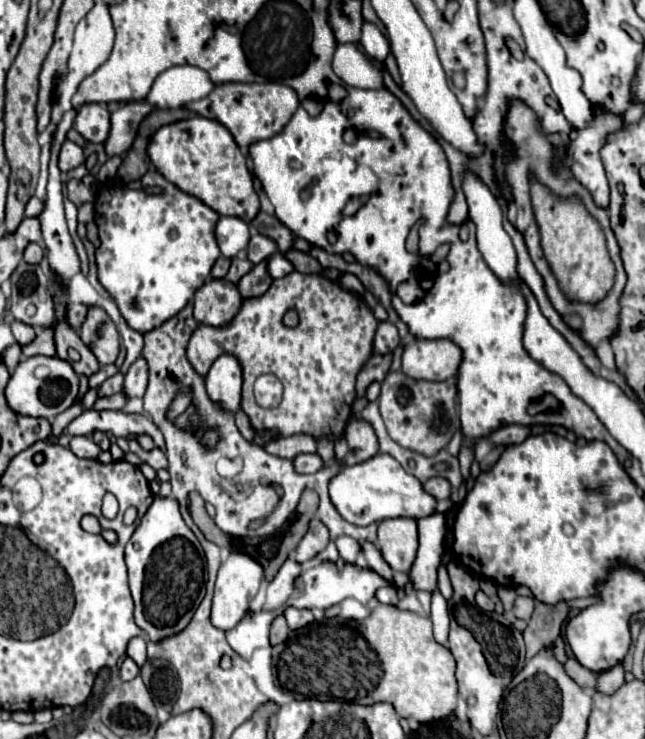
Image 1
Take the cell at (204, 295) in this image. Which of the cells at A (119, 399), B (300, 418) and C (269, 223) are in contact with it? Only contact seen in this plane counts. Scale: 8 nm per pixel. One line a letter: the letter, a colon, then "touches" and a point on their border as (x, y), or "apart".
A: apart
B: touches (224, 324)
C: apart

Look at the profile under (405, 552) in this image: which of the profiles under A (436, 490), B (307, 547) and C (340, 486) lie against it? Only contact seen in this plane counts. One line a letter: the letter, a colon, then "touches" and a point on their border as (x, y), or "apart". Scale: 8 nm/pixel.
A: apart
B: apart
C: touches (398, 516)

